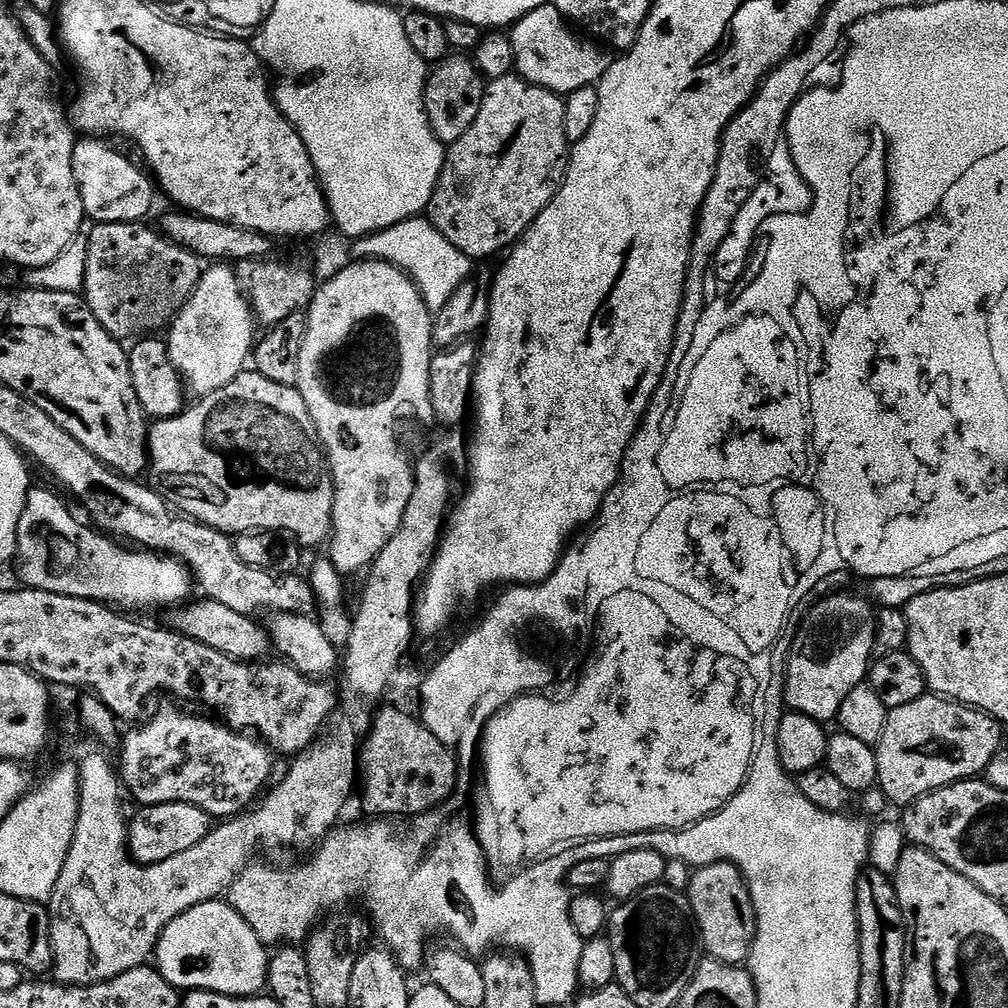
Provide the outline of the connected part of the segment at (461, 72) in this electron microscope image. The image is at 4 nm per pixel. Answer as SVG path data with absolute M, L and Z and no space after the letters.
M453 55L431 69L424 87L424 109L441 144L451 146L458 138L462 138L462 134L466 134L466 130L470 130L470 126L474 126L478 110L482 110L485 87L486 81L475 63L463 55Z

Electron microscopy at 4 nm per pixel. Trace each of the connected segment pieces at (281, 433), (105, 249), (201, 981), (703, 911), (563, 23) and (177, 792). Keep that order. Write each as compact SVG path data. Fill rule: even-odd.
M245 370L234 378L222 390L214 394L197 399L196 405L185 407L178 416L169 420L157 420L151 425L148 433L146 451L150 461L146 472L150 479L151 487L156 493L167 500L177 512L189 516L192 520L202 522L206 526L216 528L219 532L239 534L241 532L278 532L287 534L301 546L307 544L323 545L329 539L332 531L332 507L334 506L334 488L332 486L332 473L328 466L327 455L320 443L320 435L310 418L310 410L302 398L299 388L287 388L278 382L270 382L270 378L262 378L254 370Z
M148 222L93 223L91 227L92 232L87 233L86 278L82 295L94 318L98 318L101 326L121 342L135 342L163 333L198 286L205 270L200 257L168 239L163 231L156 229L155 232Z
M223 899L211 900L205 904L194 906L190 910L186 910L182 914L178 914L178 918L174 918L166 926L166 930L162 930L160 941L156 944L154 953L154 967L157 972L162 974L162 978L166 978L166 982L170 982L177 990L195 990L198 992L217 992L223 996L259 996L268 988L268 964L270 952L269 949L258 938L258 934L254 934L254 930L250 926L250 922L246 922L246 918L242 918L242 914L238 914L238 910L234 910L232 905Z
M723 860L717 864L707 864L705 868L695 869L686 895L694 910L694 918L698 918L703 951L711 959L723 964L743 965L754 946L756 911L740 867Z
M552 2L538 6L538 10L530 10L530 14L511 25L510 35L516 59L515 71L520 79L528 80L539 88L557 94L582 90L582 86L599 85L610 63L609 57L604 57L605 49L597 46L591 39L579 40L571 30L573 31L569 21L565 20L564 15Z
M172 704L153 714L152 725L141 723L136 726L141 728L134 729L129 736L127 733L119 745L118 775L127 795L129 792L137 800L137 805L146 808L170 802L186 802L190 806L198 806L198 810L206 810L206 814L213 818L231 818L249 811L257 797L265 791L264 783L272 776L274 756L268 745L255 735L229 728L219 719L207 715L195 716Z

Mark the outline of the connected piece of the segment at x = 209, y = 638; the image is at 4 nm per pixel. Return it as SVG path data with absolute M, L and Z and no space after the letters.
M207 598L189 599L187 602L174 604L167 609L167 627L173 632L180 632L186 638L202 642L210 646L210 650L218 650L218 654L226 654L226 658L241 660L247 664L254 664L265 659L269 651L273 651L272 639L267 627L259 624L256 616L238 614L230 606L222 602L214 602Z

